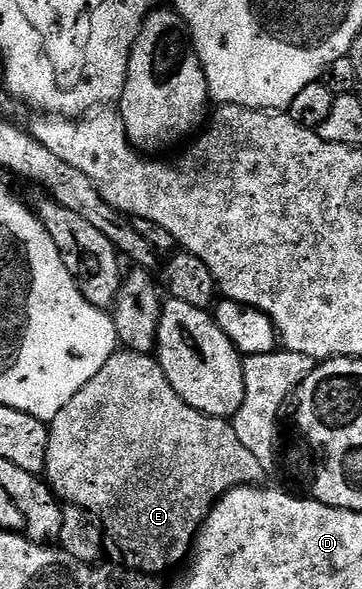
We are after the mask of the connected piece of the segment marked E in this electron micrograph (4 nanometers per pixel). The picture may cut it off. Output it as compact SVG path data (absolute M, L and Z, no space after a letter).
M126 348L116 349L115 355L105 360L105 368L101 368L101 372L97 372L97 376L93 376L93 380L89 380L89 384L85 384L85 388L81 388L81 392L77 392L77 396L73 396L73 400L69 400L65 408L61 408L61 412L57 412L57 416L49 423L49 429L49 456L45 478L51 489L64 503L79 506L94 515L102 529L106 553L112 554L115 557L112 559L136 572L146 572L150 566L156 566L160 572L166 572L170 566L175 566L178 562L186 563L192 553L199 527L207 519L216 502L238 486L253 486L262 483L265 478L261 460L257 460L257 456L253 456L253 452L249 452L249 448L241 444L234 425L228 419L214 418L185 404L185 400L181 400L181 396L173 392L173 384L169 384L165 372L159 366L158 357L138 354Z

